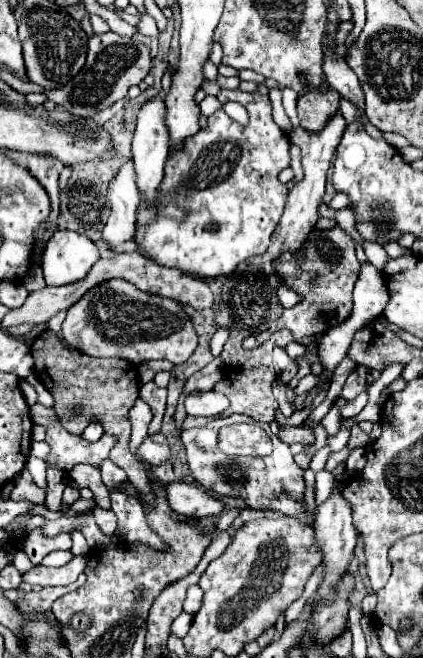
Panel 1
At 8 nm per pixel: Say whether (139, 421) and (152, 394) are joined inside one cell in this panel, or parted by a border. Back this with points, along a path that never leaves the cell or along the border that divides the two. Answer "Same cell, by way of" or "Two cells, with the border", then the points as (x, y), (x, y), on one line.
Two cells, with the border (139, 398), (142, 399), (143, 402), (146, 402), (152, 408), (153, 417), (148, 427), (148, 436)

